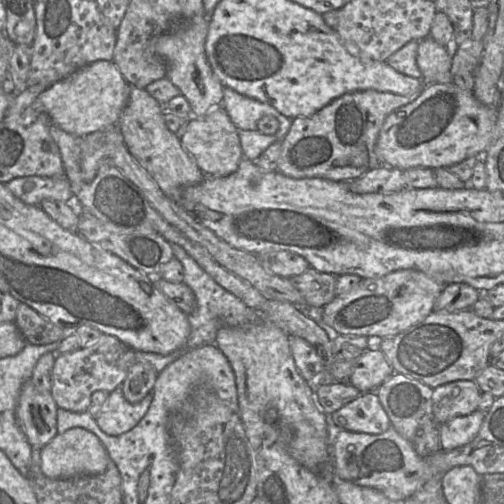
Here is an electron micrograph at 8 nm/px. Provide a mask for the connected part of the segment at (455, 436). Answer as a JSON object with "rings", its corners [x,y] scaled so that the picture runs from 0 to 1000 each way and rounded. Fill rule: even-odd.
{"rings":[[[944,813],[938,819],[905,827],[873,843],[873,887],[895,895],[933,879],[948,861],[962,819]]]}

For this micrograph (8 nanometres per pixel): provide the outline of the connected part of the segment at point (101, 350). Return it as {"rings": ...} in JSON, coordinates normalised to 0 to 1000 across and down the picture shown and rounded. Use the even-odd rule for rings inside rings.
{"rings":[[[222,665],[196,671],[145,698],[111,702],[101,742],[99,780],[113,806],[141,817],[171,817],[188,776],[220,778],[238,768],[256,730],[270,718],[268,694]]]}

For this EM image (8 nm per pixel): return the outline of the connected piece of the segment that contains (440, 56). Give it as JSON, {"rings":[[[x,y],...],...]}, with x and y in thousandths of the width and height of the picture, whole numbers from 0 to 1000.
{"rings":[[[859,75],[833,79],[827,103],[827,129],[837,147],[841,173],[847,167],[895,161],[897,93],[867,85]]]}

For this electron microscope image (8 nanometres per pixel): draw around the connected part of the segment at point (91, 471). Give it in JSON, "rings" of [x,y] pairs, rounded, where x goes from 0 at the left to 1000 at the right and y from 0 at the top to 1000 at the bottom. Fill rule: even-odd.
{"rings":[[[161,847],[141,849],[127,859],[113,861],[81,889],[79,913],[83,938],[101,950],[200,940],[220,915],[196,869]]]}

